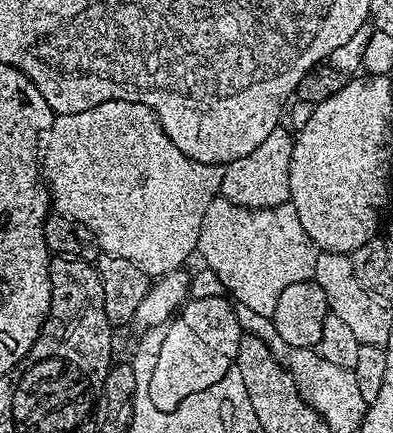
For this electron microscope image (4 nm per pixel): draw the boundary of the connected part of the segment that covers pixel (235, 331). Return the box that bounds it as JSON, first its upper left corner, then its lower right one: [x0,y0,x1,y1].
[151,294,243,411]

